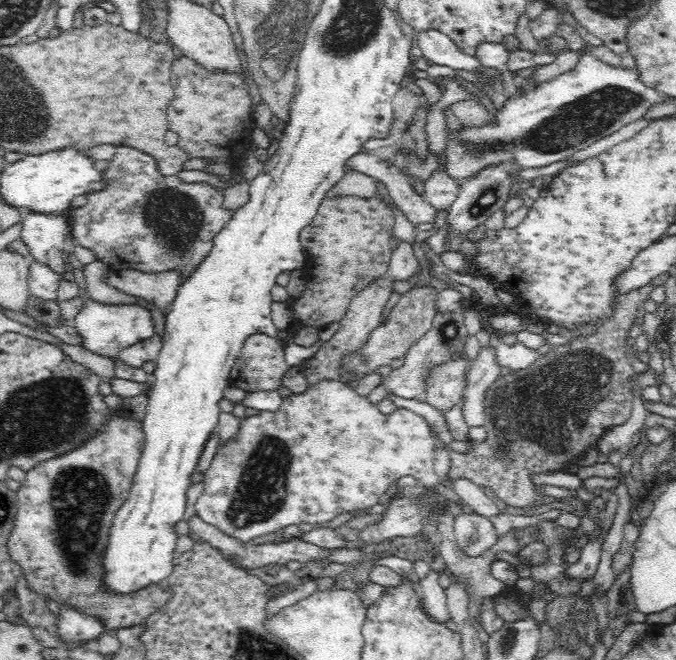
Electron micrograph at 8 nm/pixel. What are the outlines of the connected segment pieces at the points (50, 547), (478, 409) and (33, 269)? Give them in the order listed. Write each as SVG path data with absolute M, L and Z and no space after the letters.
M125 409L112 410L99 425L94 434L88 432L88 436L82 442L74 444L70 450L66 449L66 452L60 452L34 464L32 468L22 470L24 480L12 490L14 498L18 500L18 510L12 522L12 530L10 534L6 534L4 546L9 558L21 570L26 586L34 594L58 601L60 606L78 609L82 614L96 619L106 631L112 631L140 624L146 615L154 612L158 604L166 600L166 592L170 592L170 588L164 581L152 581L125 593L114 592L106 584L102 564L108 527L116 509L121 507L121 502L127 495L131 476L138 462L140 445L143 444L143 433L142 425Z
M483 348L470 360L468 370L463 372L465 385L459 394L457 407L468 427L485 428L488 424L485 390L501 374L500 365L494 359L493 348Z
M39 262L30 263L26 277L28 277L26 287L28 287L31 296L36 296L36 299L42 301L55 301L57 299L58 282L63 278L60 274L52 271L49 266Z

